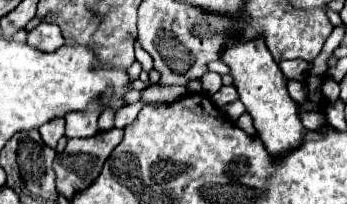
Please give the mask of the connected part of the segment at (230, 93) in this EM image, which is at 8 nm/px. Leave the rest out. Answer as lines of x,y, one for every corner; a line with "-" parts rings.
223,85
213,97
211,97
213,101
215,101
215,105
227,105
227,103
231,103
231,101
235,101
237,99
237,89
233,87
233,85

